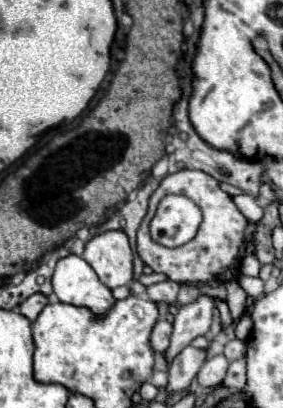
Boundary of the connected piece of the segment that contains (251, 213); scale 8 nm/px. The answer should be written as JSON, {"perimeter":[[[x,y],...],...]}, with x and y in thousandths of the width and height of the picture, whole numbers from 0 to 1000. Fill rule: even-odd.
{"perimeter":[[[876,473],[841,478],[841,483],[827,483],[827,498],[834,498],[834,507],[848,512],[848,522],[855,522],[883,547],[919,547],[919,537],[926,537],[926,512],[905,502],[905,493],[898,493],[890,478],[876,478]]]}

